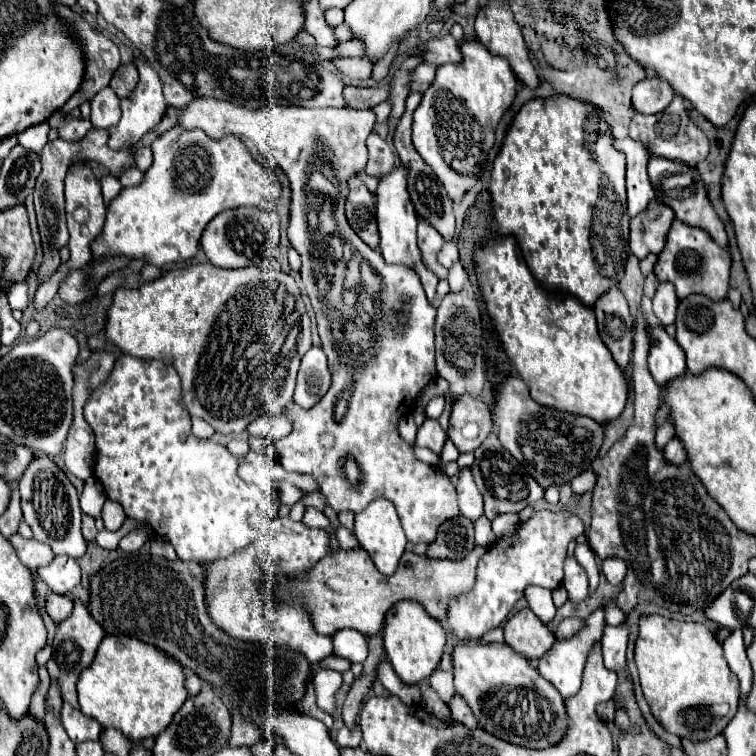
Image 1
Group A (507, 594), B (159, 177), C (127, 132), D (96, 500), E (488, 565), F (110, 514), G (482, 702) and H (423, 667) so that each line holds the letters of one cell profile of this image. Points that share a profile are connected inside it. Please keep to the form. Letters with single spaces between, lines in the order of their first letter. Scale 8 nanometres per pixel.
A E
B
C
D
F
G
H

